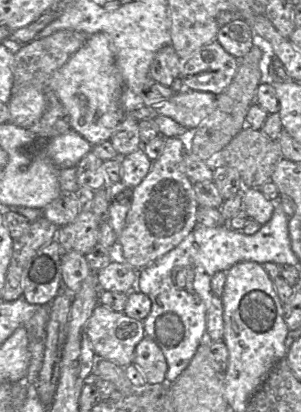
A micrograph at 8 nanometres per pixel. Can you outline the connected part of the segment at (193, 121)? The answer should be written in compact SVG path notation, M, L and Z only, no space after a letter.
M183 89L179 92L174 93L169 99L167 99L160 105L151 106L151 107L156 107L156 111L158 114L162 114L162 115L172 118L174 121L176 121L178 124L184 127L187 131L193 131L211 113L211 111L213 110L214 104L215 104L215 100L216 100L216 95L214 95L213 93L195 91L195 90L190 90L190 89Z

